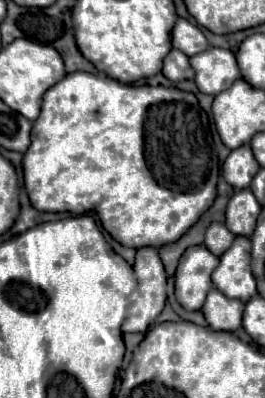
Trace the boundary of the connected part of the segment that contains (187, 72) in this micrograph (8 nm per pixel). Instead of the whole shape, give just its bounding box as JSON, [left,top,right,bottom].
[162,49,194,83]

